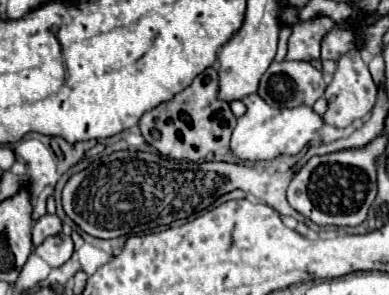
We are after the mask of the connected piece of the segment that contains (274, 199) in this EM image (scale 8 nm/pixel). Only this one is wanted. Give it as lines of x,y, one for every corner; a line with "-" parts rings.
114,152
100,156
88,168
72,174
62,190
64,212
90,236
118,238
146,234
160,226
168,226
172,220
188,218
210,206
210,202
230,190
242,188
276,208
284,216
292,216
298,222
314,226
308,218
298,214
286,202
286,188
294,176
294,170
266,174
266,170
254,170
242,164
226,162
176,162
152,152

